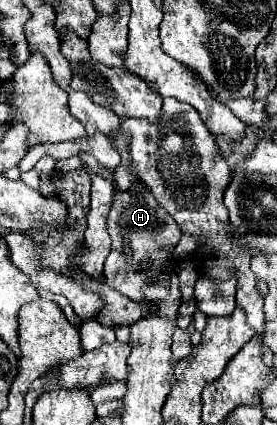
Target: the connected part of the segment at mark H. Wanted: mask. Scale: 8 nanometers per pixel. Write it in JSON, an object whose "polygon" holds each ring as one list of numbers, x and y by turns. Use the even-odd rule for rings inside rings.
{"polygon":[[136,187,132,191,114,191,110,213,106,217,108,233,112,237,112,251,104,263,104,279,110,287,122,291,122,295,130,299,142,299,142,285,146,283,162,283,168,285,170,277,176,273,174,265,174,249,180,241,180,227,174,223,170,213,156,203,152,191,146,187],[122,247,132,249,130,255,124,253]]}

